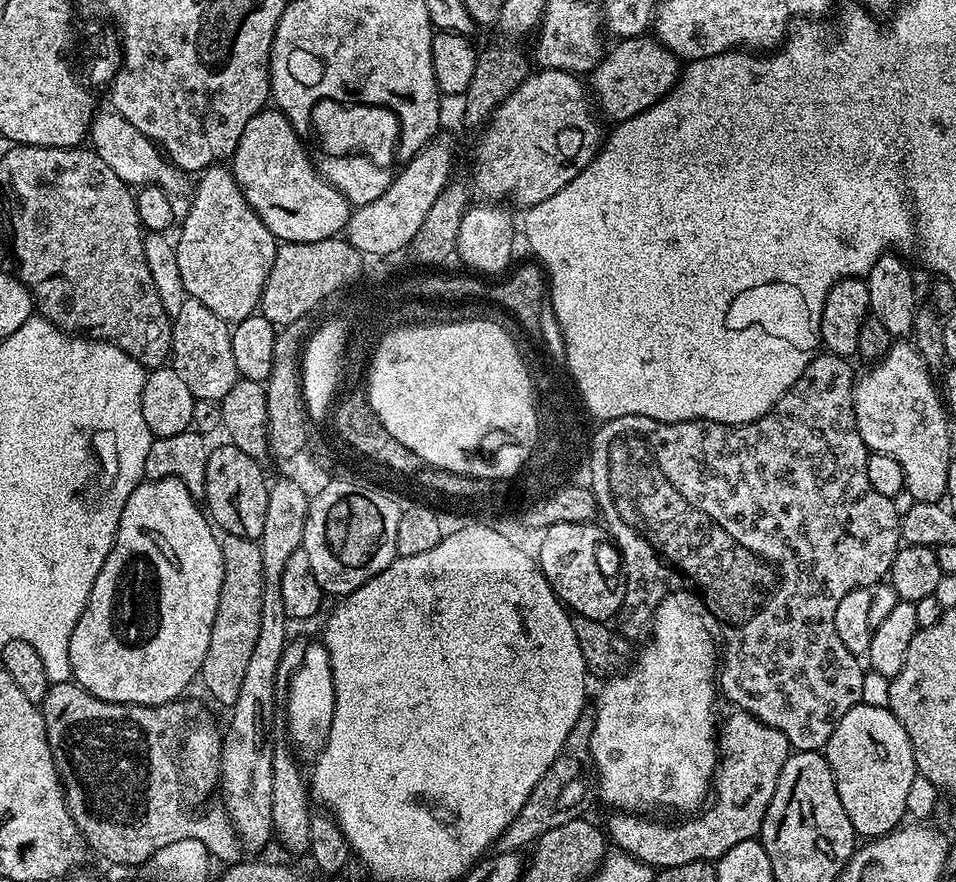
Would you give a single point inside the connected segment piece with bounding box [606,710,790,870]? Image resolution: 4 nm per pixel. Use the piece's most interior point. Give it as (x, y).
(750, 754)

